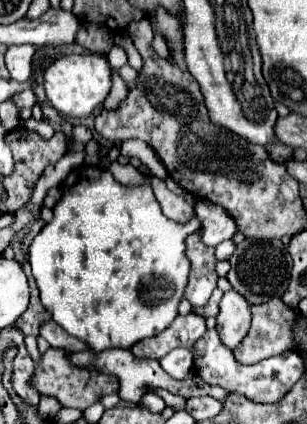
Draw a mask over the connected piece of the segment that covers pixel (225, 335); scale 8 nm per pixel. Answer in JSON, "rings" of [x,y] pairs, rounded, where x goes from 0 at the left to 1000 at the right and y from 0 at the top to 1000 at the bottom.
{"rings":[[[765,684],[733,689],[707,741],[707,783],[726,811],[759,825],[805,788],[811,759],[818,759],[818,726],[805,708]]]}

